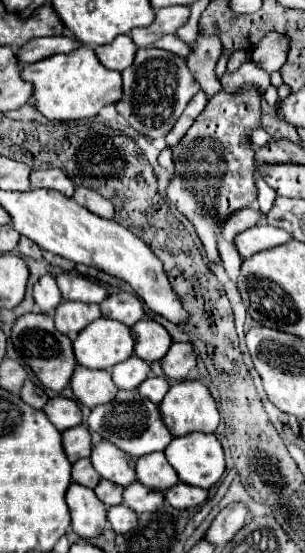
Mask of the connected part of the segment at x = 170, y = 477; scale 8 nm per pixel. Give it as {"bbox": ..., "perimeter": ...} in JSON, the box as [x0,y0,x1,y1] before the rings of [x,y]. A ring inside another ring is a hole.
{"bbox":[136,452,178,490],"perimeter":[[[164,452],[146,454],[136,460],[136,474],[138,480],[154,490],[168,490],[178,482],[176,470],[168,464]]]}

